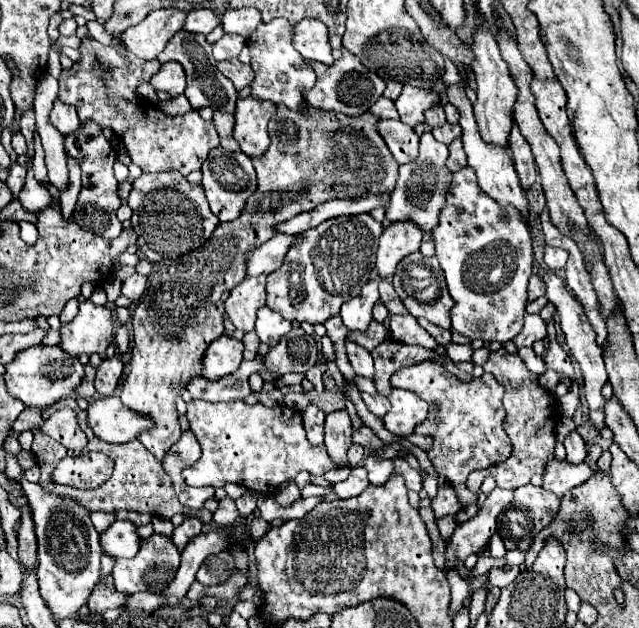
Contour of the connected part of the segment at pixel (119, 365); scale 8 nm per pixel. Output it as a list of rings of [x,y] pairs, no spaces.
[[[114,355],[112,359],[102,361],[102,365],[98,367],[96,379],[94,379],[98,395],[106,397],[106,395],[112,395],[116,391],[116,385],[118,385],[118,379],[122,375],[122,369],[124,369],[124,363],[122,363],[120,355]]]

